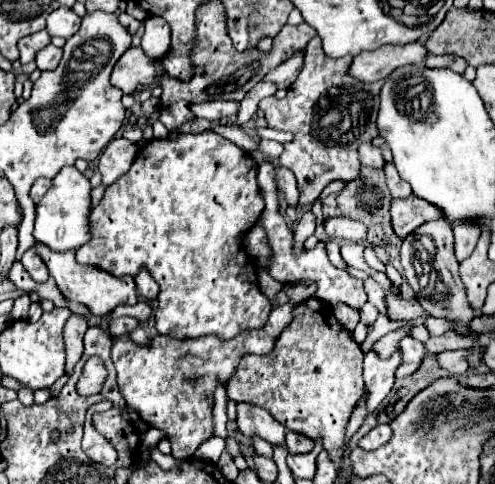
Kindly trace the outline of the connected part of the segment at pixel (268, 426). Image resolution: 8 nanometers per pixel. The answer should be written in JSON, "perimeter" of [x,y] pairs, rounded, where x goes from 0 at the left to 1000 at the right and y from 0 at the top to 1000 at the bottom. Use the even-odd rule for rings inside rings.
{"perimeter":[[[479,835],[479,880],[499,905],[531,905],[552,921],[576,917],[576,880],[568,880],[539,847],[507,835]]]}

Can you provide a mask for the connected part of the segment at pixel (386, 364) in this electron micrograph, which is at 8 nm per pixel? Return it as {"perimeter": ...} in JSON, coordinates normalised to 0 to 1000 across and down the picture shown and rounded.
{"perimeter":[[[754,723],[737,731],[737,756],[733,756],[733,777],[737,777],[737,802],[745,810],[741,818],[741,847],[754,851],[774,822],[790,810],[794,789],[798,789],[798,764],[810,748],[810,727],[802,723],[786,744],[770,744]]]}

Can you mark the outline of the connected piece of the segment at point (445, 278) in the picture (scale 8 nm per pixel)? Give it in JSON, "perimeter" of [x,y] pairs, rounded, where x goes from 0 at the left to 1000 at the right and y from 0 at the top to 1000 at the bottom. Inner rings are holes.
{"perimeter":[[[887,450],[863,459],[846,467],[838,479],[830,479],[830,488],[822,488],[810,508],[810,550],[826,591],[838,603],[838,616],[846,620],[863,653],[907,661],[911,682],[931,694],[952,690],[947,669],[960,657],[960,649],[943,620],[935,583],[927,574],[927,541],[915,529],[915,479],[903,455]]]}

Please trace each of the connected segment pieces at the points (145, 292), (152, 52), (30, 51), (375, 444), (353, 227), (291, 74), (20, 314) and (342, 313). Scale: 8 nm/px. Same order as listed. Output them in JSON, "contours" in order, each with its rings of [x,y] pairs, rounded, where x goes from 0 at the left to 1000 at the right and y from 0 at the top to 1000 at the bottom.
{"contours":[[[[281,562],[281,570],[273,570],[273,583],[277,583],[277,599],[285,607],[285,616],[293,620],[313,620],[317,616],[317,603],[321,603],[321,591],[313,587],[309,570],[301,562]]],[[[301,29],[293,41],[293,62],[289,62],[289,83],[285,83],[285,99],[305,116],[305,120],[325,120],[337,99],[341,99],[341,50],[313,33]]],[[[83,62],[83,66],[71,66],[71,70],[59,70],[51,79],[38,83],[38,107],[42,107],[42,132],[55,132],[55,128],[67,128],[71,124],[71,112],[91,99],[99,91],[103,74]]],[[[770,876],[762,884],[754,884],[741,901],[733,901],[733,909],[725,913],[725,921],[733,930],[758,930],[774,917],[782,917],[790,909],[790,880],[786,876]]],[[[665,450],[657,455],[657,479],[661,488],[685,492],[685,496],[733,500],[741,492],[741,463],[725,463],[701,450]]],[[[604,107],[600,116],[584,120],[584,128],[572,128],[556,145],[547,145],[539,157],[531,157],[531,169],[552,169],[560,174],[560,182],[584,182],[596,169],[608,136],[612,136],[612,112]]],[[[48,607],[36,614],[28,622],[28,630],[20,647],[22,653],[26,653],[26,659],[28,661],[55,659],[61,628],[63,620],[57,607]]],[[[677,628],[673,649],[701,682],[713,682],[721,674],[721,665],[725,665],[725,645],[717,636],[705,636],[701,628]]]]}

